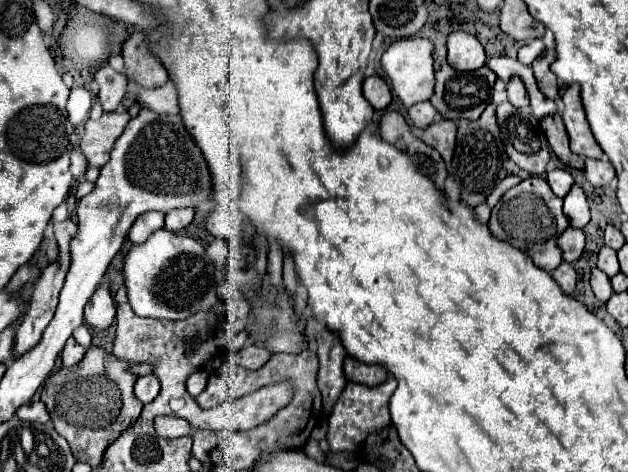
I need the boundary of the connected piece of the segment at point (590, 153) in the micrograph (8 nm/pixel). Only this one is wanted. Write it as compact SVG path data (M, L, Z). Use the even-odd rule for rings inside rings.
M572 84L566 88L566 92L562 94L562 100L566 104L562 118L570 136L570 150L578 156L586 156L586 158L602 158L604 152L598 146L590 124L586 120L586 112L580 100L580 86Z

